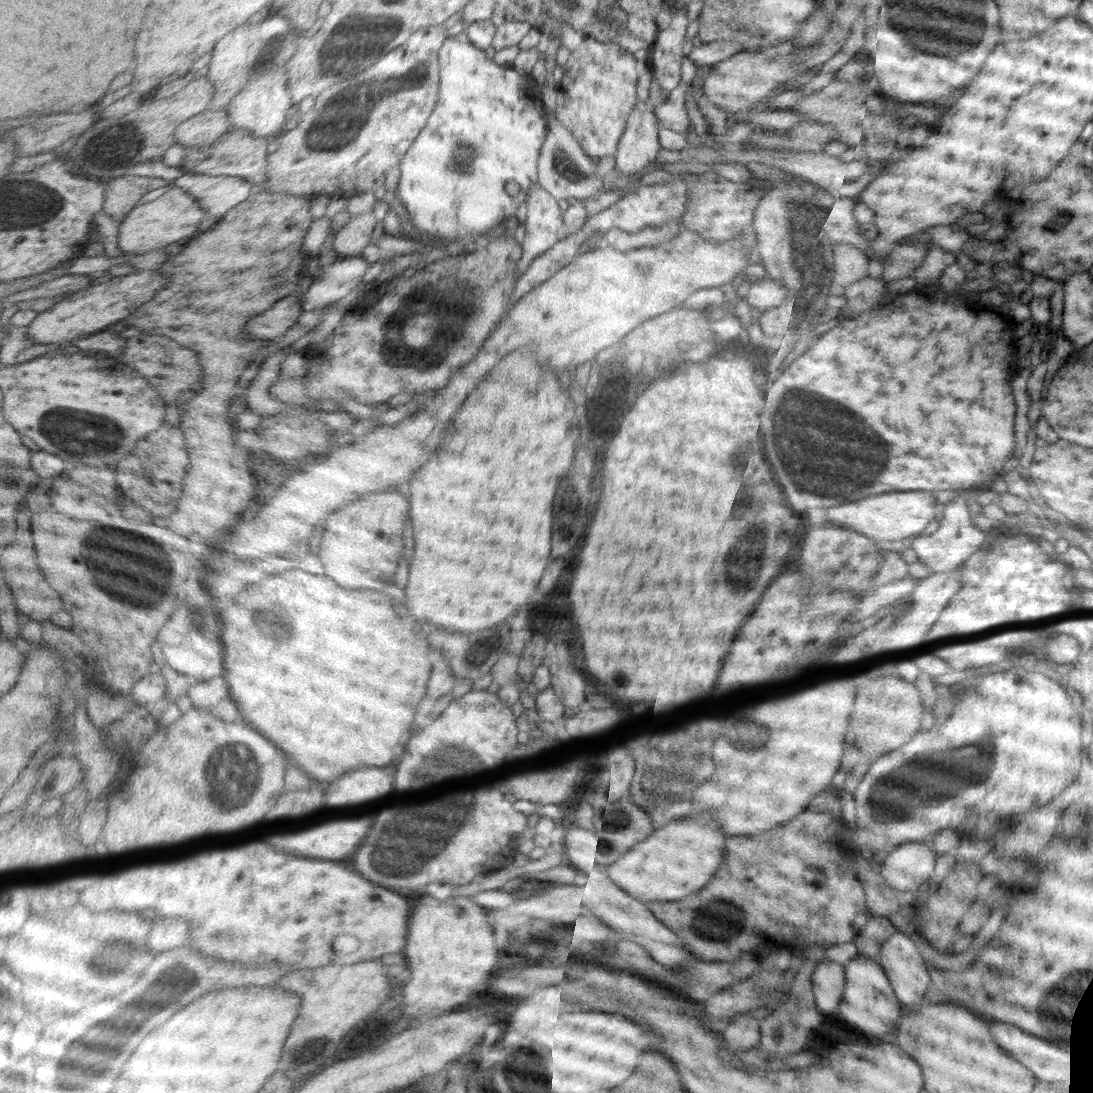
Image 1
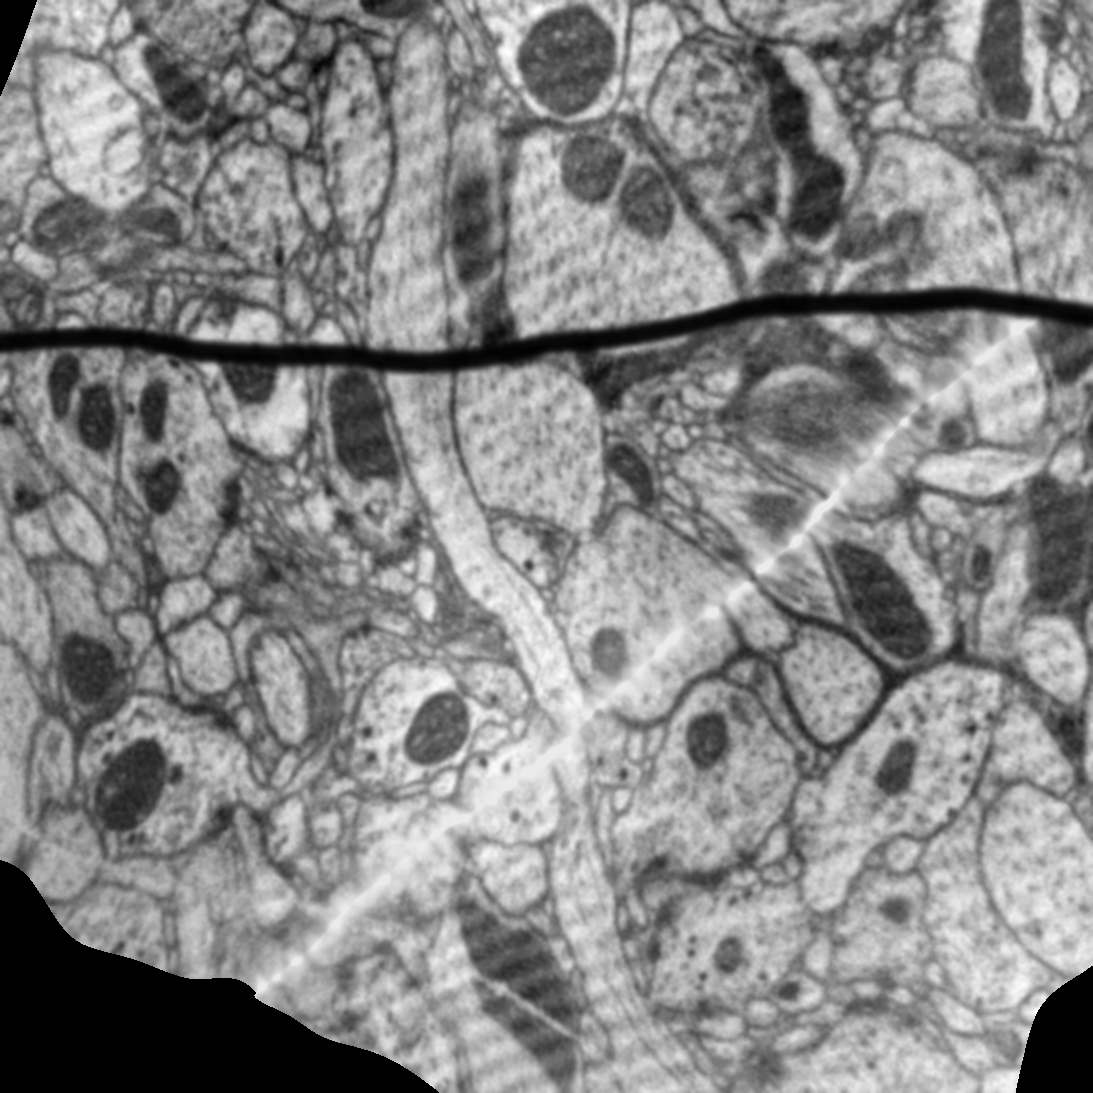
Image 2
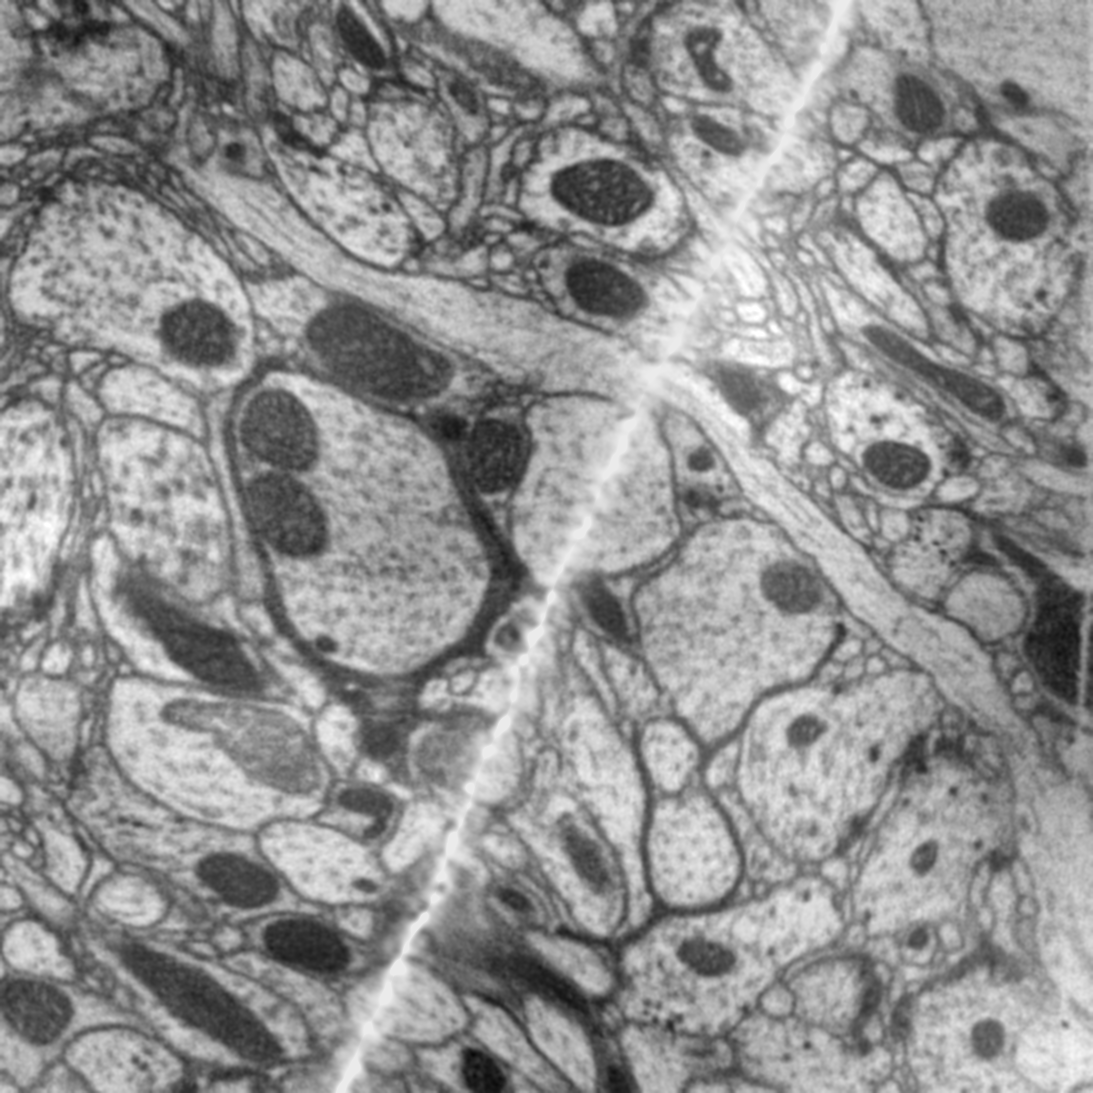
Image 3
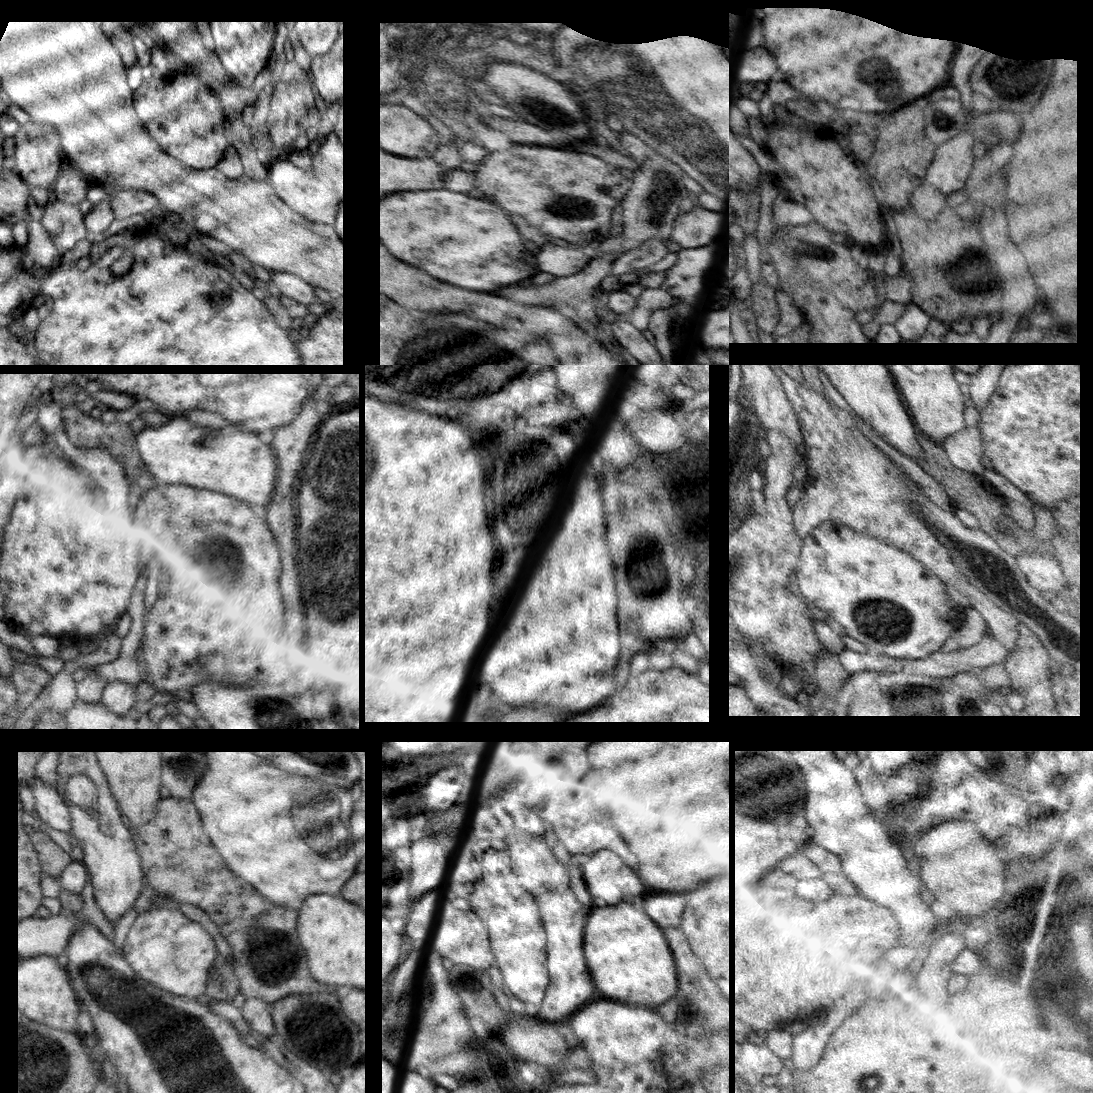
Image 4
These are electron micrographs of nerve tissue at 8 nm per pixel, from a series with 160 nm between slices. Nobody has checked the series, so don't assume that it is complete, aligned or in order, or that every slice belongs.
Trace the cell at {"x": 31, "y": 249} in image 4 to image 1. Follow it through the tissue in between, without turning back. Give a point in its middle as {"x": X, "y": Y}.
{"x": 1081, "y": 323}

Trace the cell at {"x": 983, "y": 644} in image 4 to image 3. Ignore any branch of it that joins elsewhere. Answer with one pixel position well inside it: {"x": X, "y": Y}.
{"x": 959, "y": 488}

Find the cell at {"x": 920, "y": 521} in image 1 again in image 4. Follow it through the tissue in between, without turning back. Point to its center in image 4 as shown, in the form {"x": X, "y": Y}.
{"x": 229, "y": 460}

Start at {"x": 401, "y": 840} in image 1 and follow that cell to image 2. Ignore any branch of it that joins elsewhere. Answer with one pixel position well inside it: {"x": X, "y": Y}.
{"x": 901, "y": 611}

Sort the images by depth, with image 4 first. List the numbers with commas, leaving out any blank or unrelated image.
4, 3, 2, 1

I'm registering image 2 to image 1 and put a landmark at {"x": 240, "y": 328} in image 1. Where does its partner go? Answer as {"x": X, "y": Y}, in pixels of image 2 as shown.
{"x": 345, "y": 602}

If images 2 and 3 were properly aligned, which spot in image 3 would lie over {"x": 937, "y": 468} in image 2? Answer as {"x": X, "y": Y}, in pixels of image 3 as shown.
{"x": 413, "y": 827}

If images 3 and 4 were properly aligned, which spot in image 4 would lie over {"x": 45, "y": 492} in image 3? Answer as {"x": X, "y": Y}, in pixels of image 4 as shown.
{"x": 101, "y": 550}

